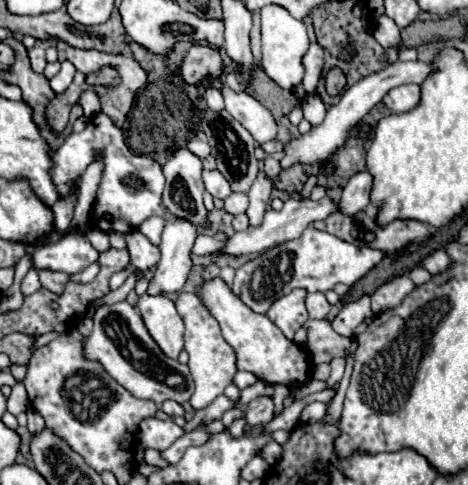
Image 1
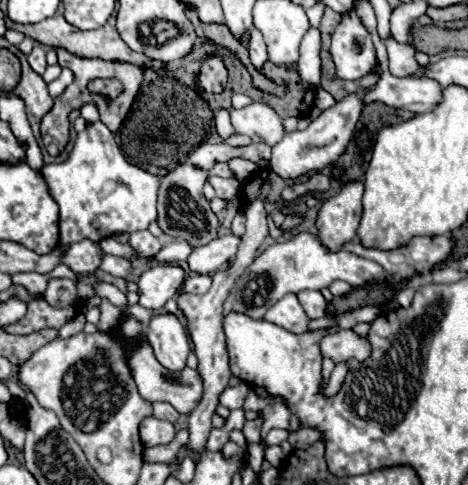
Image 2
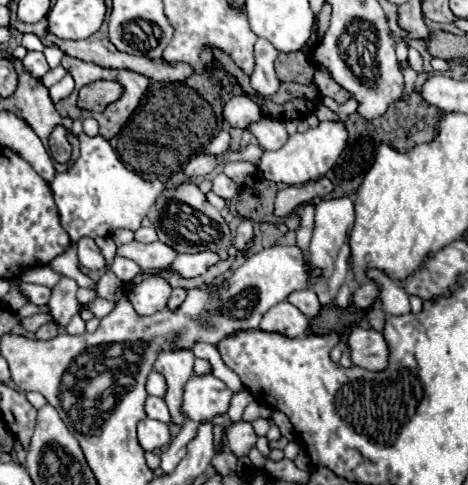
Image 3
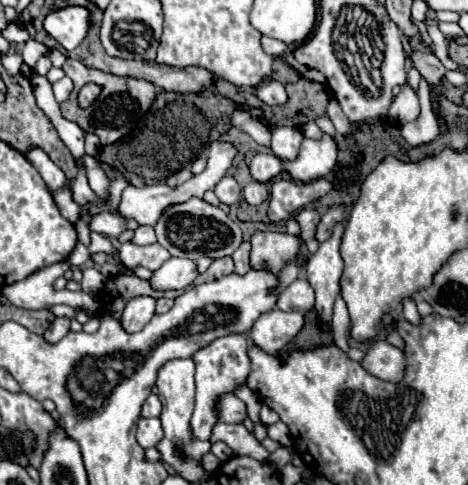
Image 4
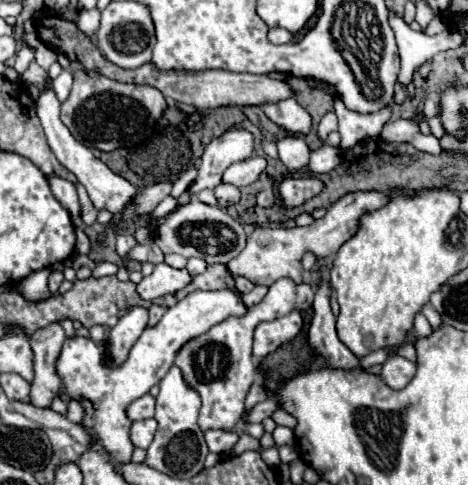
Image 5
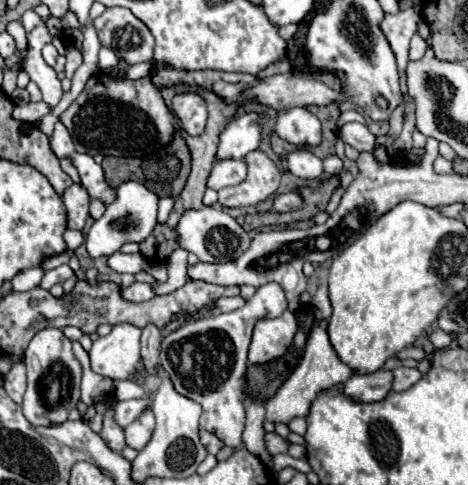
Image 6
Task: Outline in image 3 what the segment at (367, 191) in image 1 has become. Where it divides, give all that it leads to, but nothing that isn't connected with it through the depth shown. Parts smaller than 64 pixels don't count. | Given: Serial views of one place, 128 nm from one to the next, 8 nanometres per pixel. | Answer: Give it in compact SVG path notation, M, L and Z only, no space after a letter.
M350 196L322 200L316 206L316 224L314 224L314 236L312 236L312 244L308 250L308 258L310 258L312 268L322 268L324 272L324 276L320 280L314 280L312 284L312 290L318 294L320 304L332 304L338 288L346 280L348 262L350 262L348 236L350 236L352 224L354 224L354 202Z

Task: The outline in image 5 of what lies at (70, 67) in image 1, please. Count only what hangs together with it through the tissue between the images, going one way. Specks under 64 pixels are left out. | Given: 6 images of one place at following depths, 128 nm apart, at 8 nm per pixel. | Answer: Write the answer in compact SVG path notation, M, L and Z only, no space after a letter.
M62 70L62 74L54 80L54 92L56 92L56 98L60 102L64 102L70 94L70 88L72 88L72 74L68 70Z

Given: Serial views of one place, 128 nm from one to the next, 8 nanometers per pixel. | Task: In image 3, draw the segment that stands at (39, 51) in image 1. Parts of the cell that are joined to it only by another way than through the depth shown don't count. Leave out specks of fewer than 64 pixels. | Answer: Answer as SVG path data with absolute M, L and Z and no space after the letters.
M28 52L22 62L24 62L26 70L28 70L34 78L42 78L42 76L50 70L50 68L48 68L48 62L46 62L46 58L44 58L42 52Z

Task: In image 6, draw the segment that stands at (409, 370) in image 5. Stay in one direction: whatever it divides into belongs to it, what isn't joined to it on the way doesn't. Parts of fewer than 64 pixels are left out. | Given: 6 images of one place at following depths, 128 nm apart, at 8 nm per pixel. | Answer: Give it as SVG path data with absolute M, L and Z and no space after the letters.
M398 366L396 370L392 370L392 376L394 376L392 384L394 392L404 392L422 378L422 374L416 368L406 368L406 366Z

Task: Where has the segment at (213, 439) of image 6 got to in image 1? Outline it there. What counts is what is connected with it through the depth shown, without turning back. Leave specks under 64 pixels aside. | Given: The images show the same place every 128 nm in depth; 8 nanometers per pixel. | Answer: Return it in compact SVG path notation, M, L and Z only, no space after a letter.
M260 396L246 406L246 422L250 426L266 424L272 420L272 416L274 416L274 402L270 396Z

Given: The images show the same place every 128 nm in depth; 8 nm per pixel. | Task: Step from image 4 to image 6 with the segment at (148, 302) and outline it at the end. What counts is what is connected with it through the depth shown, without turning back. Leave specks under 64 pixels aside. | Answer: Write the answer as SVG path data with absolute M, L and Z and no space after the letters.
M116 324L108 336L94 340L90 354L92 370L112 380L126 380L140 366L140 328Z

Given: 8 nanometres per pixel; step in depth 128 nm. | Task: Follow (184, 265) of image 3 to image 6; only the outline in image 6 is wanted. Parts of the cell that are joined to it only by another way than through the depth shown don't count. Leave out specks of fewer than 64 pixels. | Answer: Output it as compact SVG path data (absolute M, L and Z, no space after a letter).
M134 282L132 286L122 288L122 296L126 300L130 300L130 302L146 302L146 300L152 300L156 294L154 294L154 286L152 284Z

